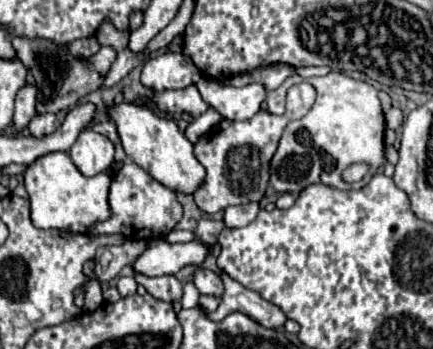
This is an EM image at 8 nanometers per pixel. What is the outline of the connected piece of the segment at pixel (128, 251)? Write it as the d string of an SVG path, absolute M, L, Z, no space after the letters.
M127 241L125 245L99 247L95 255L95 271L97 279L103 283L113 279L125 265L131 265L145 249L145 241Z

